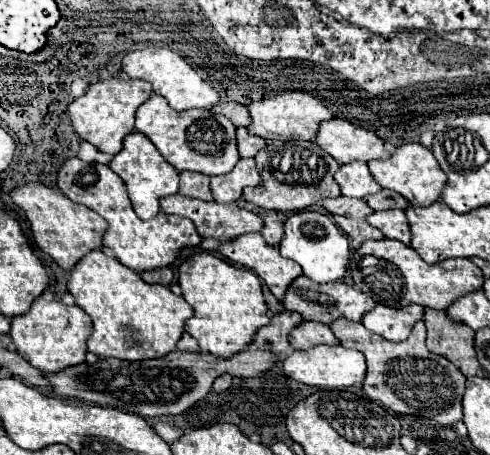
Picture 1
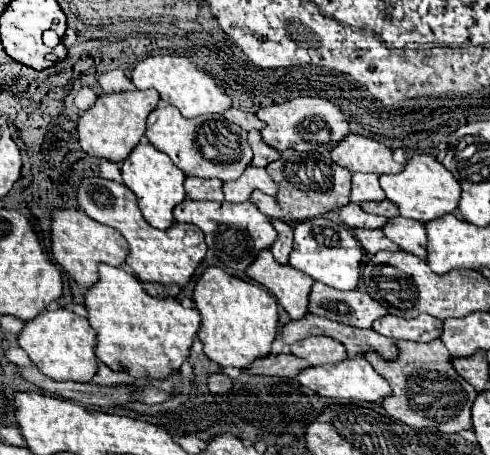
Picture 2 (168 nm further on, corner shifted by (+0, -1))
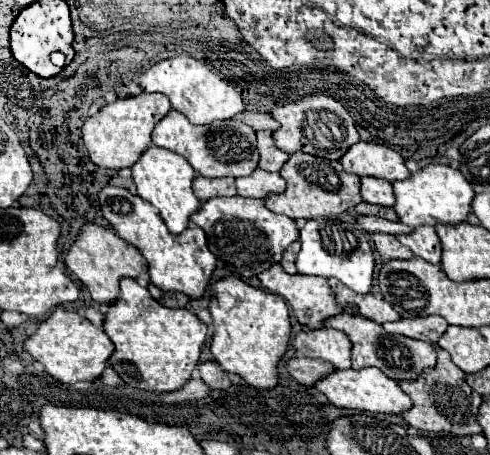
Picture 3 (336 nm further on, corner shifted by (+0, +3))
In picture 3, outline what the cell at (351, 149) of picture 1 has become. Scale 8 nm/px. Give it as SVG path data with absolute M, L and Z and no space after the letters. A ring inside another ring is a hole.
M356 142L340 158L340 164L346 172L358 176L374 176L388 182L404 180L410 176L408 168L404 166L404 158L396 150L376 142Z

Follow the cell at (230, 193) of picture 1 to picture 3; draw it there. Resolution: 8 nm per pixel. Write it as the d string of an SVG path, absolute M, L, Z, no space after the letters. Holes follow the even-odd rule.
M254 170L250 176L236 178L236 190L240 196L252 196L252 198L264 198L268 192L284 192L284 182L278 174L264 172L264 170Z

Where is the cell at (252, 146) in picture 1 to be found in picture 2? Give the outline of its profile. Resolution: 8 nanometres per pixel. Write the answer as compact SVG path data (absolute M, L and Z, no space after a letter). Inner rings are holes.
M250 130L250 132L248 132L248 142L250 142L252 150L254 150L252 166L264 168L264 166L268 166L270 162L274 162L274 160L280 158L280 152L274 150L274 148L270 148L270 146L266 146L266 142L262 140L262 136L260 136L258 130Z

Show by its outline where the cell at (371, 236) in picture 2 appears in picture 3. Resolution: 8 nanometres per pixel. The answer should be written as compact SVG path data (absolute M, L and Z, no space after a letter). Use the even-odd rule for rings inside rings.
M370 234L370 240L372 240L376 252L382 256L384 262L390 258L412 258L414 256L392 234Z

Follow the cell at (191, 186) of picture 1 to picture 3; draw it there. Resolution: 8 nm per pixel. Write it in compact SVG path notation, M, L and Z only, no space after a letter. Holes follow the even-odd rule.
M198 176L194 178L194 194L198 200L210 200L214 196L234 196L236 188L234 188L234 178L204 178Z

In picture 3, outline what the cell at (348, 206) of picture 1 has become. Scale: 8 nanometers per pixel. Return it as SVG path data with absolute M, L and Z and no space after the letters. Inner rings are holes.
M356 216L356 226L366 232L384 232L384 234L408 234L412 230L402 222L390 222L374 216Z

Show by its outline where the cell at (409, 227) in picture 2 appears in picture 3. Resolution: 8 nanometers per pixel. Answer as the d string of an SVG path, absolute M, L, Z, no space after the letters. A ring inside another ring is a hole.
M418 226L410 234L398 234L398 242L408 246L414 256L424 258L426 262L440 264L440 240L436 236L436 230L432 226Z

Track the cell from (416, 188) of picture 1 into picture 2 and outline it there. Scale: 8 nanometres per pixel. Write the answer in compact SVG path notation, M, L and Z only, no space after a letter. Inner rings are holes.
M418 154L410 158L404 172L400 174L380 176L380 186L386 192L386 198L398 206L400 216L418 222L430 222L454 212L458 208L458 200L462 194L460 182L436 158L428 154Z

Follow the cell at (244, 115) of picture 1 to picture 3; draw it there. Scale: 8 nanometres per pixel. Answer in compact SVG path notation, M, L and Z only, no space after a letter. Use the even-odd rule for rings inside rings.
M242 112L236 114L234 120L248 124L252 130L276 130L278 122L270 114L260 114L260 112Z

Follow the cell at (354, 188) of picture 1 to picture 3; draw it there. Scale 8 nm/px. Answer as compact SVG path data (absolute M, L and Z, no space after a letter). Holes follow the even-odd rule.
M360 178L360 190L362 190L362 200L370 204L394 206L394 194L390 182L382 182L380 178Z

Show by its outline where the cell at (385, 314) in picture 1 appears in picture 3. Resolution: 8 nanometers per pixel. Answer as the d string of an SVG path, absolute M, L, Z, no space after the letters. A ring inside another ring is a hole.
M426 316L426 318L400 318L396 322L382 324L388 334L402 334L414 340L424 342L438 342L438 338L446 332L448 322L444 322L440 316Z

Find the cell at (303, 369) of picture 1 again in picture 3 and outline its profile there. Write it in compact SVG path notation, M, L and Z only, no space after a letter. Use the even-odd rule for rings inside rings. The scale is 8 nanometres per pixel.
M362 368L362 370L334 370L326 378L318 380L314 384L334 406L340 408L356 408L362 412L372 414L402 414L412 406L412 400L400 390L396 380L390 380L386 374L382 374L378 368Z

